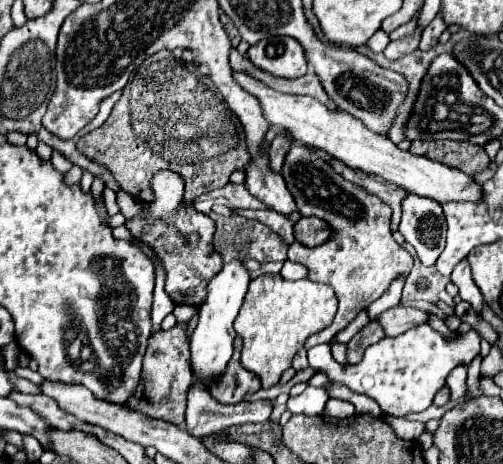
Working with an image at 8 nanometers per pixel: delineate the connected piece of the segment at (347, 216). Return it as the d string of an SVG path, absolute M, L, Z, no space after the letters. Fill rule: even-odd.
M291 140L289 152L283 160L281 176L285 178L285 184L293 194L301 216L317 216L315 204L335 204L335 208L339 208L339 212L319 212L319 218L323 218L335 230L335 236L315 248L307 248L297 241L289 247L289 260L303 264L309 272L309 280L325 282L333 286L337 294L339 310L335 320L325 330L313 334L305 342L305 348L329 344L333 336L343 330L363 308L367 308L367 304L375 302L395 278L407 276L411 272L413 256L391 236L391 208L377 196L369 194L363 186L347 182L313 150L309 152L309 148L303 148L303 144Z

